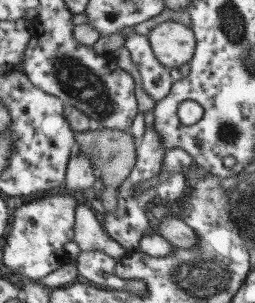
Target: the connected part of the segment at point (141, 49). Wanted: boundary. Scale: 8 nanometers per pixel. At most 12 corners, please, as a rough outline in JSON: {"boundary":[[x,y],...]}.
{"boundary":[[130,28],[124,46],[142,90],[158,104],[174,84],[152,54],[148,36]]}

